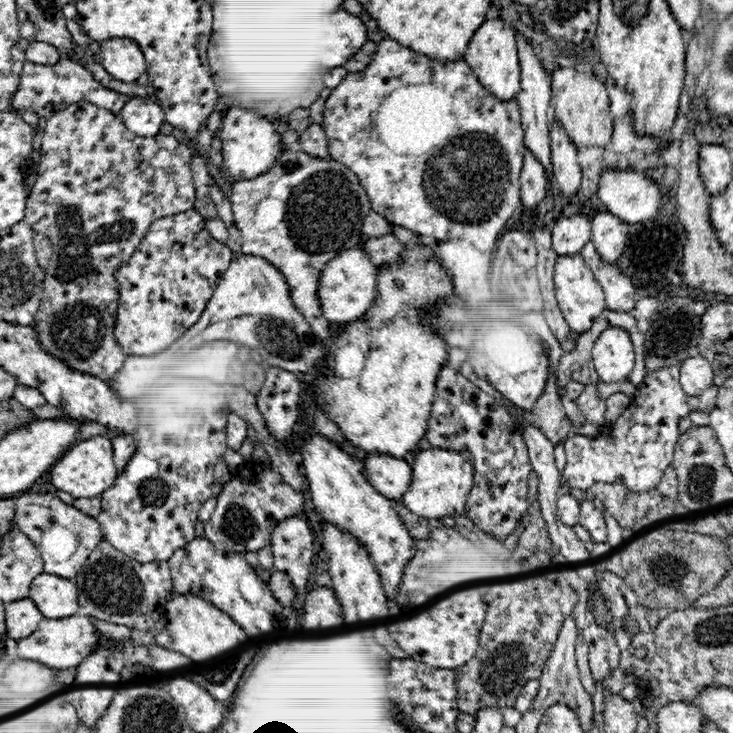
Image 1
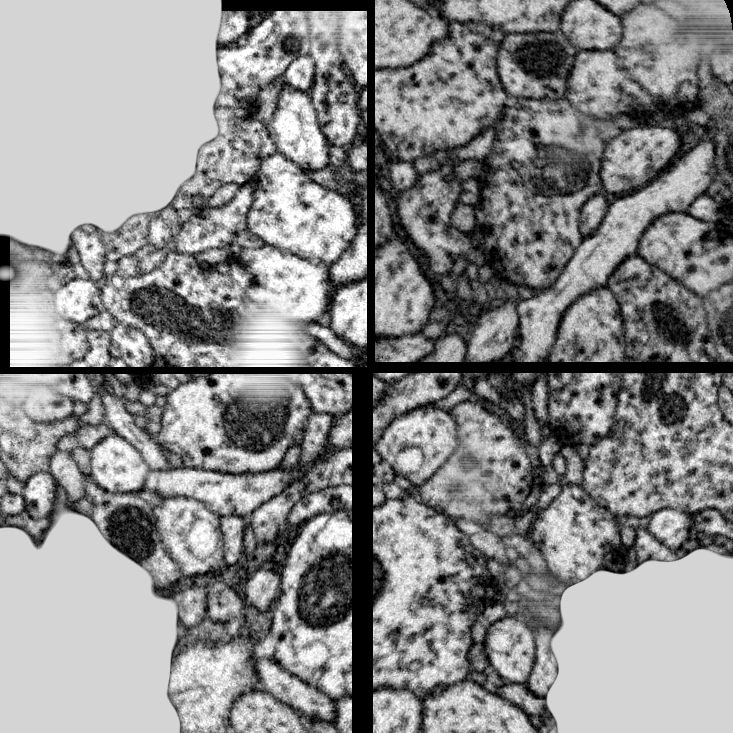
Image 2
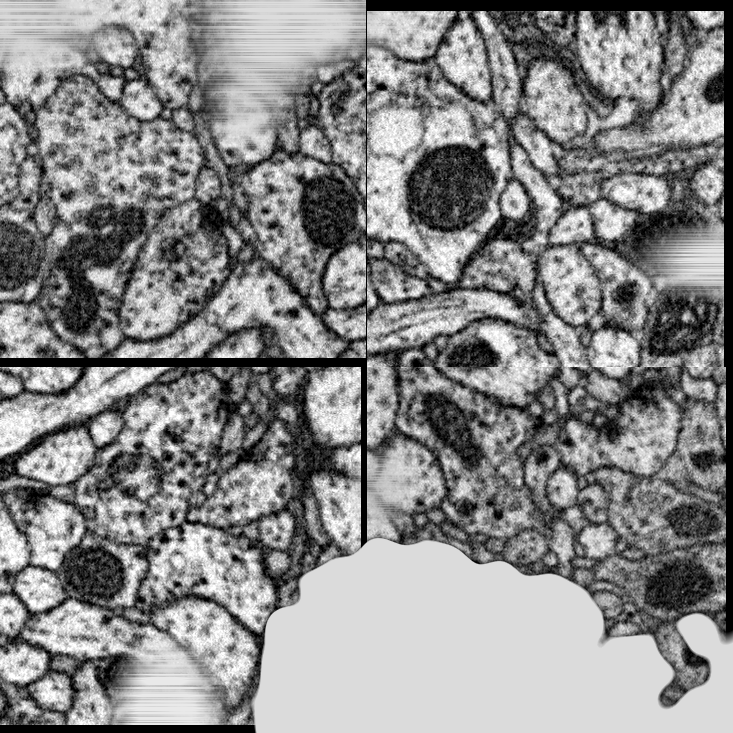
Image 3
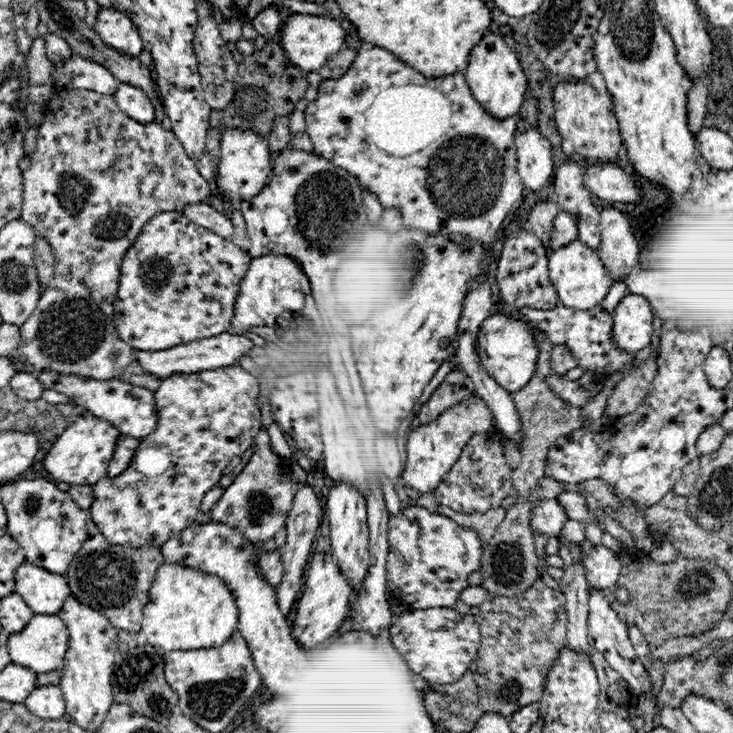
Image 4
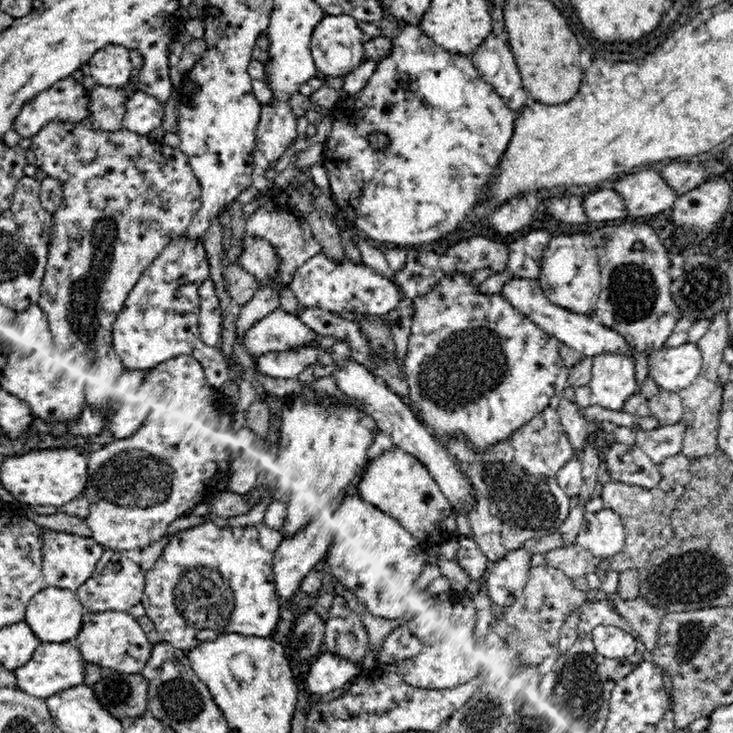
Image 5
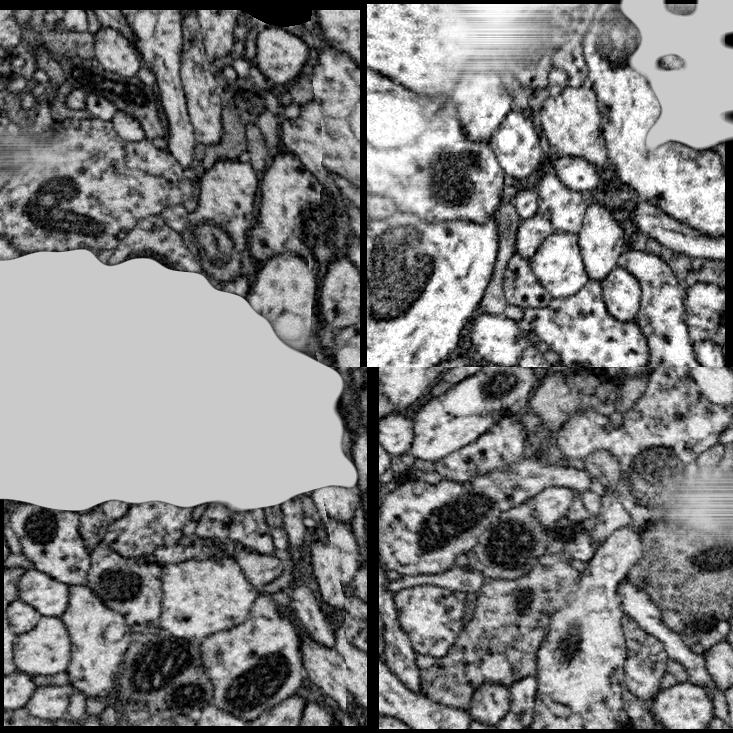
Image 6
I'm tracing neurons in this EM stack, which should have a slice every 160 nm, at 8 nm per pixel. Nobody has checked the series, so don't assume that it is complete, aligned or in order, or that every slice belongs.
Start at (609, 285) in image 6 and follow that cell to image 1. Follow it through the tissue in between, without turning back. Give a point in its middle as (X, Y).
(614, 357)

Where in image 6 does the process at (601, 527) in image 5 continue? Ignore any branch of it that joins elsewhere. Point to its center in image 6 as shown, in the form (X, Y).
(581, 665)

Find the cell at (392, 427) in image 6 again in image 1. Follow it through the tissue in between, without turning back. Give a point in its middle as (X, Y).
(388, 475)

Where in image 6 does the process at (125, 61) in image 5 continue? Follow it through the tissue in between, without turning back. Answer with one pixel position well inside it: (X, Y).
(113, 51)

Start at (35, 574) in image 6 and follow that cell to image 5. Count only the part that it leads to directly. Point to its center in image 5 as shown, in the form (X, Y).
(55, 615)

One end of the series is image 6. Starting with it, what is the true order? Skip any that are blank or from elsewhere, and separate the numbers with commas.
6, 4, 1, 3, 2, 5

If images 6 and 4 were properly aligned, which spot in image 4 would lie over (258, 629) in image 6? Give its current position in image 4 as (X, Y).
(232, 640)

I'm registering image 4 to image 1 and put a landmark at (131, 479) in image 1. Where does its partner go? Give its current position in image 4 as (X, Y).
(128, 467)

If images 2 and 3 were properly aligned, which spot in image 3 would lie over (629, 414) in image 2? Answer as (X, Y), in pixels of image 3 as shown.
(147, 230)

